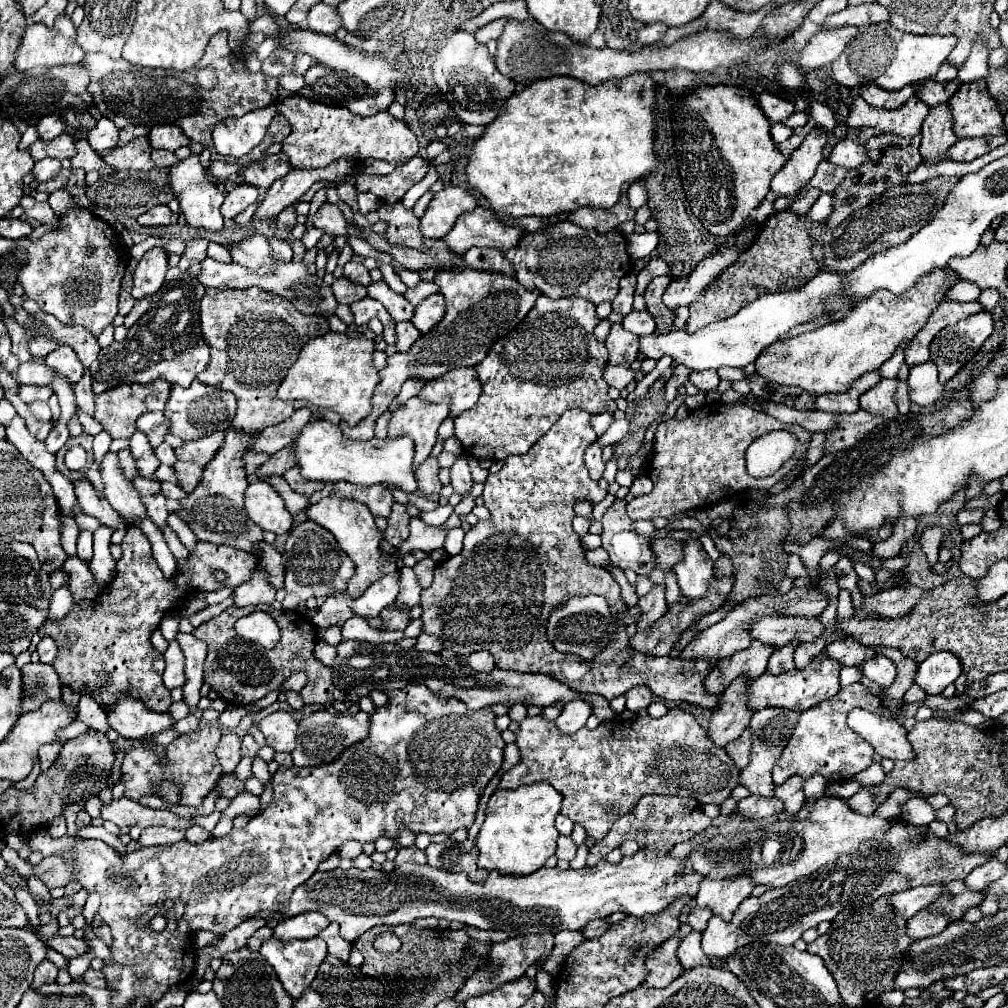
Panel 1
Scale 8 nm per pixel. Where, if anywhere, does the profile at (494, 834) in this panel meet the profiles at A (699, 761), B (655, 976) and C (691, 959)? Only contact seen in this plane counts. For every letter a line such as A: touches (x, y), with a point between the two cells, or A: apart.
A: touches (537, 782)
B: apart
C: apart

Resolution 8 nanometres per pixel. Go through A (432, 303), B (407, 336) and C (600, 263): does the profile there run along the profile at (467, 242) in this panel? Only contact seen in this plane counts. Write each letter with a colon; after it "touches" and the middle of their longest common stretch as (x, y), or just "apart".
A: apart
B: apart
C: touches (517, 244)

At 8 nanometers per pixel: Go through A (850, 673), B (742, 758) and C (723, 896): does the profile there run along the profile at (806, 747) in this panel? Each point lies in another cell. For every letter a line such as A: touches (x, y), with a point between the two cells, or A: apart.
A: touches (850, 684)
B: apart
C: apart

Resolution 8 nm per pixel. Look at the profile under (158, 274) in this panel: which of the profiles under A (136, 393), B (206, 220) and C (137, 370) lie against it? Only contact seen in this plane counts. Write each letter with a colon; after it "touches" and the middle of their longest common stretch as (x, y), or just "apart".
A: apart
B: apart
C: touches (162, 283)

